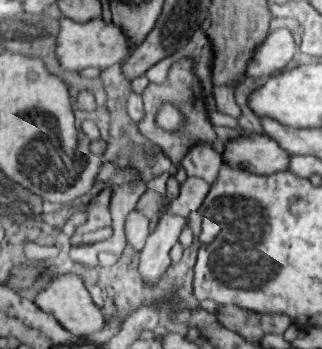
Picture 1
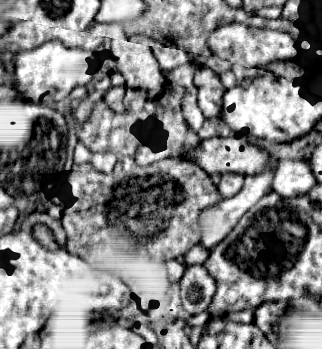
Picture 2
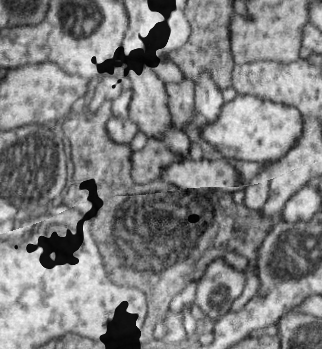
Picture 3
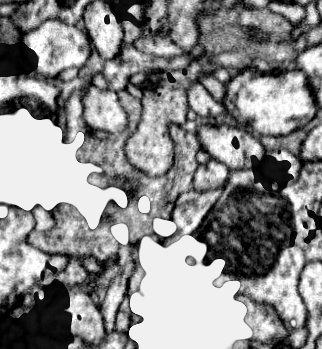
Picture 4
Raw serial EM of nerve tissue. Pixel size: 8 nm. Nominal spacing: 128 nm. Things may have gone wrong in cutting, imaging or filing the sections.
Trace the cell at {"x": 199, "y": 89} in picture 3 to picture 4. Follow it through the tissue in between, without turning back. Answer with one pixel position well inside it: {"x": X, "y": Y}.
{"x": 201, "y": 101}

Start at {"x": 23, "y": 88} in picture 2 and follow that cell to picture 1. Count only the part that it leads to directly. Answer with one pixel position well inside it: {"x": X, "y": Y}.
{"x": 98, "y": 44}

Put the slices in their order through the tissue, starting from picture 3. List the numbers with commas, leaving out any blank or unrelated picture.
3, 2, 4, 1

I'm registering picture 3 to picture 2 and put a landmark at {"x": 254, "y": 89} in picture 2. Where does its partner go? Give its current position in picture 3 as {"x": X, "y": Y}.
{"x": 257, "y": 114}

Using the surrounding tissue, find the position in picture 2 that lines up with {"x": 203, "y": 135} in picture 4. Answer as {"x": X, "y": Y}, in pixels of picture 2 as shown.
{"x": 216, "y": 151}

